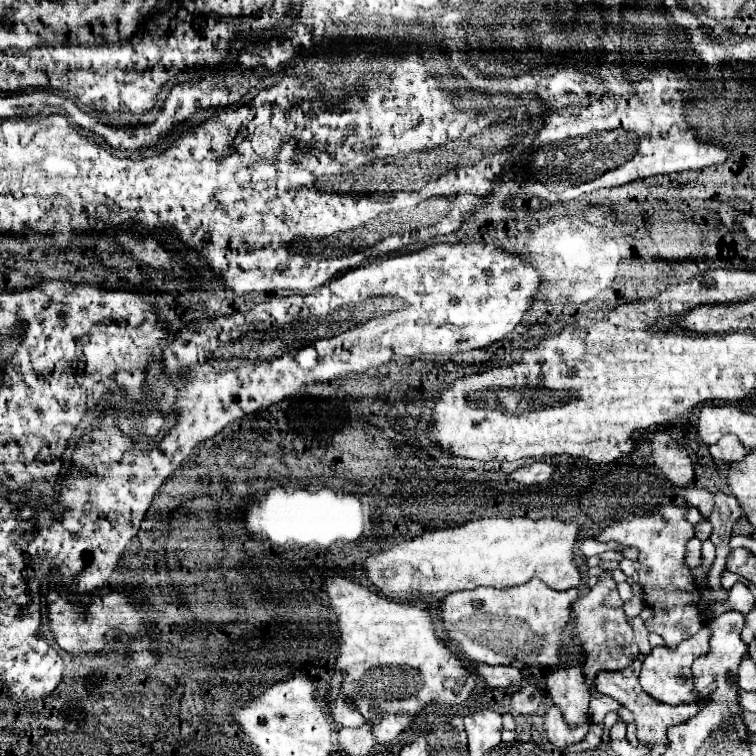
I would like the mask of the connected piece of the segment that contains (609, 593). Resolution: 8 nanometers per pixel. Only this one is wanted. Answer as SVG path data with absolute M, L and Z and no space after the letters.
M610 572L600 574L598 584L586 590L586 594L582 594L574 602L572 612L574 612L574 624L576 624L580 644L586 650L584 672L588 672L588 684L592 684L592 676L596 676L600 668L608 668L608 670L626 668L628 664L632 664L632 660L638 658L634 632L626 620L626 614L622 610L622 600L616 590L616 580L612 578Z

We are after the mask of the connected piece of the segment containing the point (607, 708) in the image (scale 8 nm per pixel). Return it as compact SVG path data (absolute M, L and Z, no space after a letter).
M600 694L598 696L592 696L592 700L590 700L590 720L594 724L602 724L604 716L608 712L614 712L616 708L620 708L620 706L616 706L616 702L612 698L600 696Z

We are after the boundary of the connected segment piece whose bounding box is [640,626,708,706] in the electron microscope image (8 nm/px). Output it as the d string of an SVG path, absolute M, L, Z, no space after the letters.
M704 626L696 636L684 640L680 648L670 650L666 646L656 646L652 652L644 658L642 662L642 672L640 672L640 686L644 692L648 692L654 700L670 706L678 706L684 702L696 702L700 696L706 696L708 692L696 692L694 682L692 682L692 662L708 652L708 628Z

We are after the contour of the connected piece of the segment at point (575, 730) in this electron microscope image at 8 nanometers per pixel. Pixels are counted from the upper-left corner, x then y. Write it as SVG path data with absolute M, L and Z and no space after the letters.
M550 706L546 716L544 716L544 728L546 728L548 740L552 744L556 744L558 748L564 748L564 746L580 742L588 734L590 722L584 722L584 724L578 724L578 726L570 726L564 720L562 712L558 710L558 706Z

